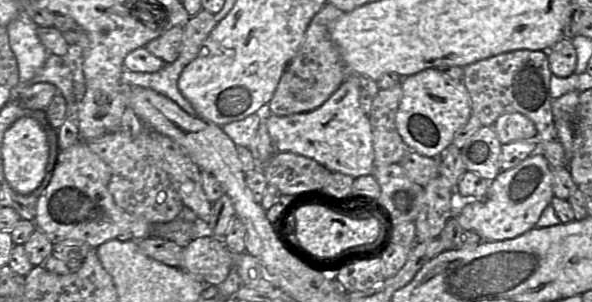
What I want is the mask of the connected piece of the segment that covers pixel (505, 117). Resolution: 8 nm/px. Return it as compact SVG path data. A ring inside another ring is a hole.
M514 112L501 115L492 126L501 144L534 139L535 124L527 116Z

